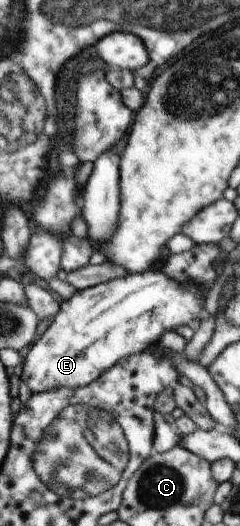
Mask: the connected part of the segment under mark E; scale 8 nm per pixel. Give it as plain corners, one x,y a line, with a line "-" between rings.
158,267
78,291
62,302
58,314
23,358
21,381
31,394
88,386
122,358
148,351
164,332
184,325
196,328
204,302
202,290
194,282
178,284

